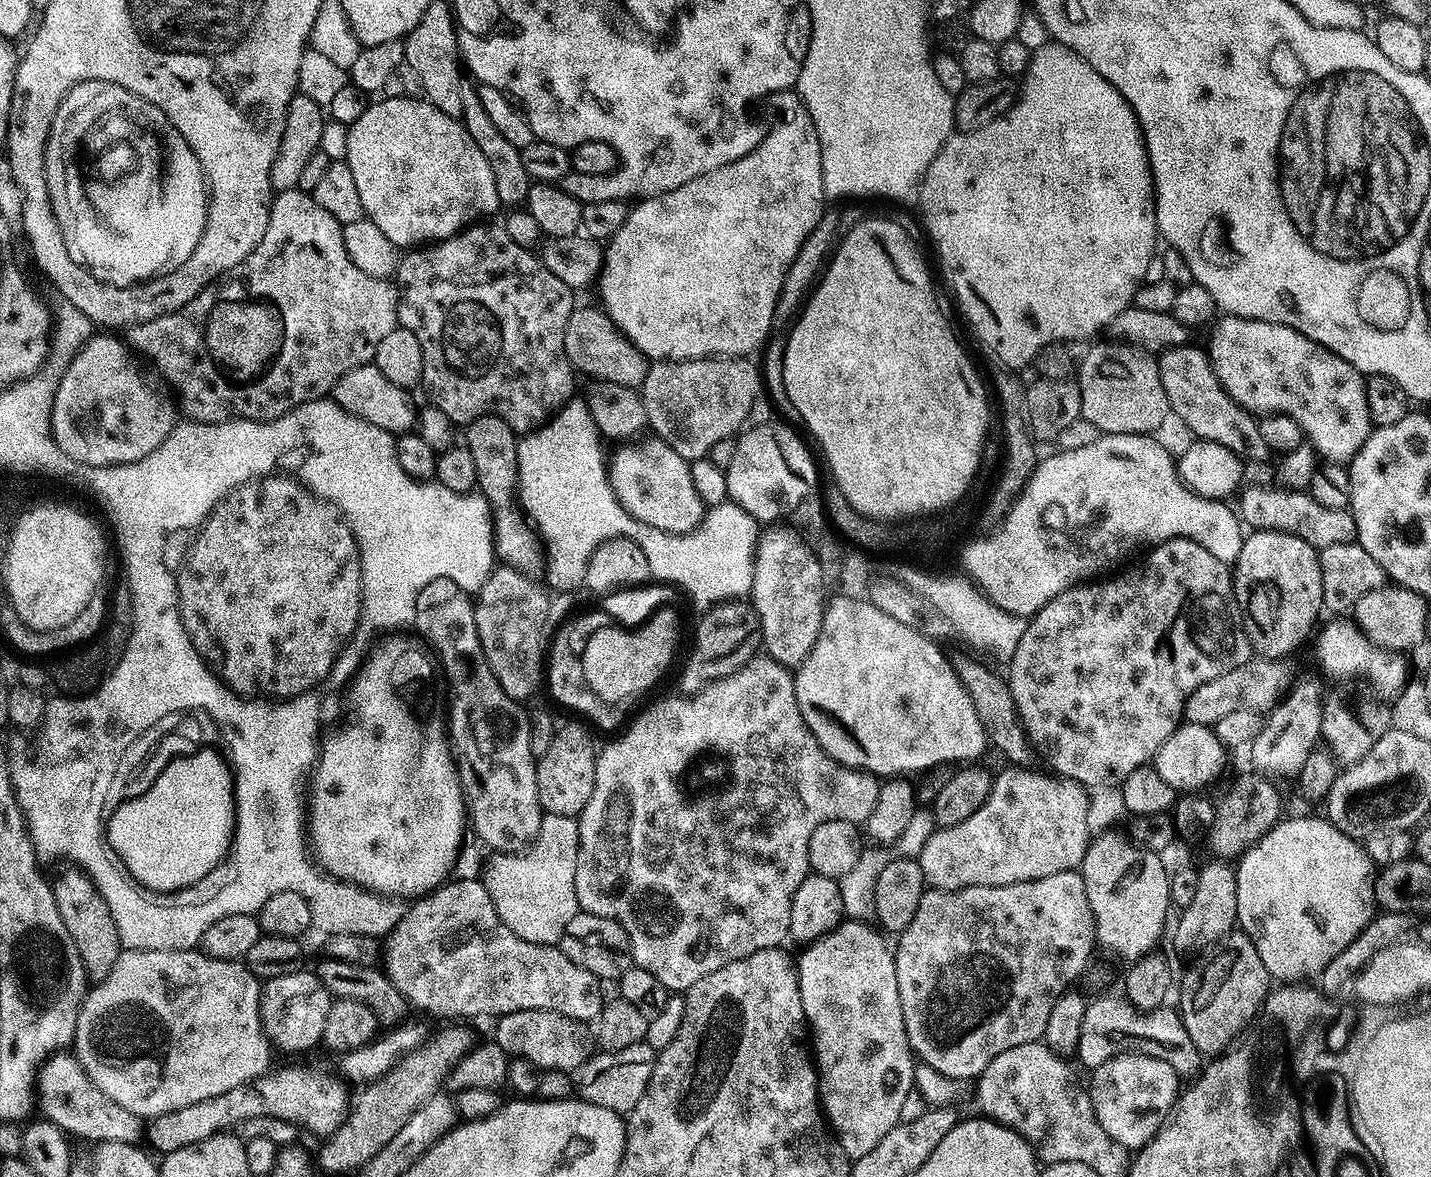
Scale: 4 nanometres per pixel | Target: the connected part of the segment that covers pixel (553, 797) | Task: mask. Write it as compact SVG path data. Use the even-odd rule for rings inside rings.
M561 723L550 742L550 750L546 750L546 754L542 754L537 759L538 798L540 807L545 813L579 817L586 802L590 802L590 794L594 794L598 744L592 741L591 734L583 728L585 725L580 724Z

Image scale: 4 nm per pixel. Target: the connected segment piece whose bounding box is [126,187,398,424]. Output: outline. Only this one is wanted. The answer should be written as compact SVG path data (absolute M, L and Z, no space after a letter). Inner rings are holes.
M297 187L285 192L276 192L273 195L272 202L268 206L266 234L262 234L258 246L254 246L254 250L237 268L231 268L229 272L222 273L211 284L207 284L204 287L203 295L208 296L210 303L216 304L209 310L208 321L205 322L204 328L202 325L196 324L197 305L191 303L182 306L177 312L159 316L150 322L133 324L126 332L127 343L137 353L140 351L160 371L161 378L172 387L172 392L176 395L177 400L175 403L178 408L178 403L180 403L181 410L188 415L185 417L189 421L202 424L218 424L221 420L233 418L267 422L278 416L285 416L297 404L305 404L311 400L323 400L347 372L363 364L373 363L378 350L378 342L382 342L382 338L386 338L386 334L390 334L390 330L394 330L398 326L397 285L391 279L379 280L370 278L370 274L362 274L362 270L358 270L358 266L354 266L354 262L350 262L350 254L346 254L342 225L327 210L322 210L322 206L318 206L318 202L314 202L314 198L309 193L302 192Z

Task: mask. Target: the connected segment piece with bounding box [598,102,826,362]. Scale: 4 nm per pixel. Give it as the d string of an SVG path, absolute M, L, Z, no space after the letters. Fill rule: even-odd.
M795 102L780 116L780 121L771 129L770 127L765 131L763 140L760 144L753 148L752 151L745 154L741 160L736 160L733 164L728 164L725 168L715 168L714 171L706 173L705 176L699 176L694 183L683 184L682 187L674 189L670 194L671 198L644 198L639 202L640 205L637 208L633 207L628 214L628 221L616 231L615 236L612 237L610 243L606 248L606 263L602 269L602 277L598 284L600 288L600 296L604 299L602 303L603 311L607 312L608 317L618 325L621 332L627 336L643 356L648 357L652 362L679 362L681 360L699 360L701 358L744 358L752 352L764 339L768 336L768 331L774 328L775 308L778 306L779 298L783 290L784 279L787 276L787 272L791 268L791 264L795 261L796 256L803 248L803 244L810 238L812 232L818 227L822 220L825 219L826 213L824 213L824 203L826 203L826 197L824 195L824 171L822 170L822 150L820 149L820 139L818 138L818 130L814 126L812 116L808 113L807 107L803 103Z

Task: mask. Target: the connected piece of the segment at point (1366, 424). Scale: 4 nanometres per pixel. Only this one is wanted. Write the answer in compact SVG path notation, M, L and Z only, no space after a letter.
M1224 314L1211 325L1210 331L1212 337L1206 343L1208 361L1225 395L1237 407L1256 418L1287 418L1300 427L1303 439L1315 455L1317 452L1322 459L1341 466L1352 461L1374 427L1366 402L1366 380L1359 370L1329 348L1323 348L1285 324Z

